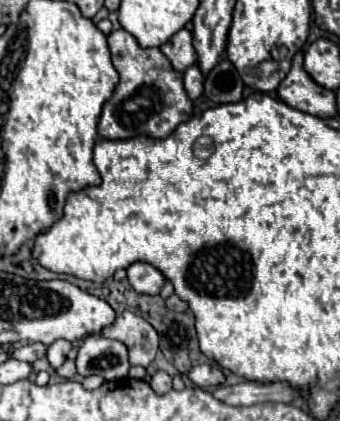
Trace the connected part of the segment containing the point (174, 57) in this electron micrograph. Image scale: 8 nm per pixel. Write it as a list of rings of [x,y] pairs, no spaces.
[[[189,29],[177,31],[165,45],[161,45],[161,51],[167,55],[167,59],[177,71],[185,71],[189,65],[197,63],[197,51],[193,47],[193,33]]]

